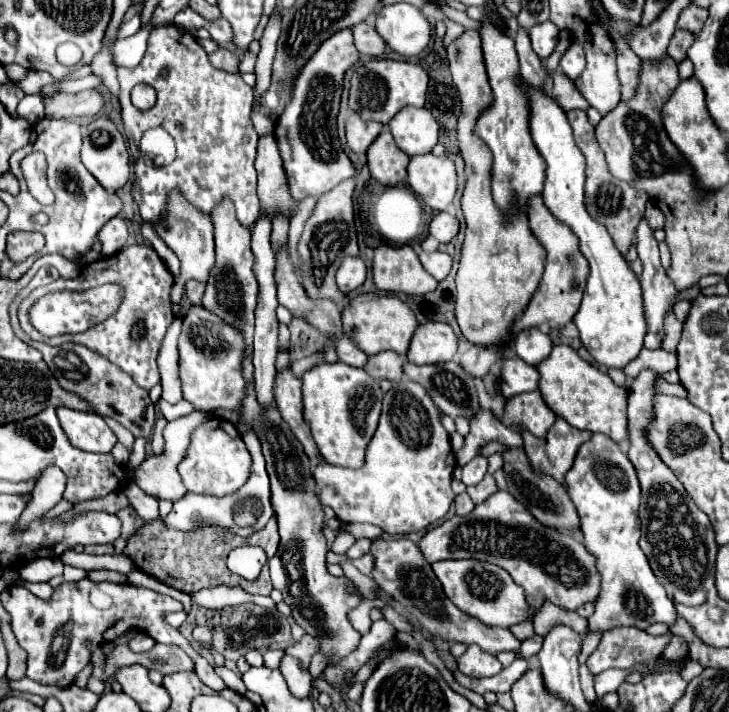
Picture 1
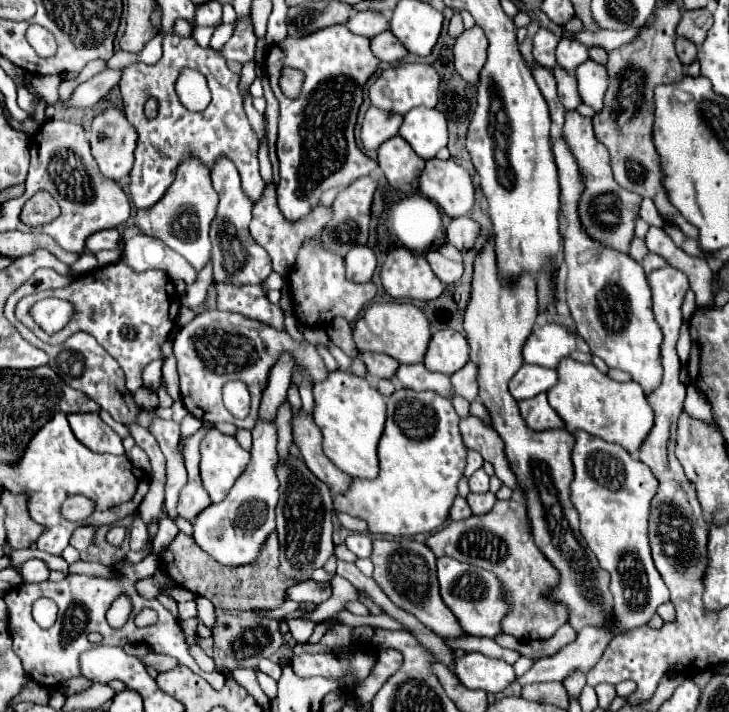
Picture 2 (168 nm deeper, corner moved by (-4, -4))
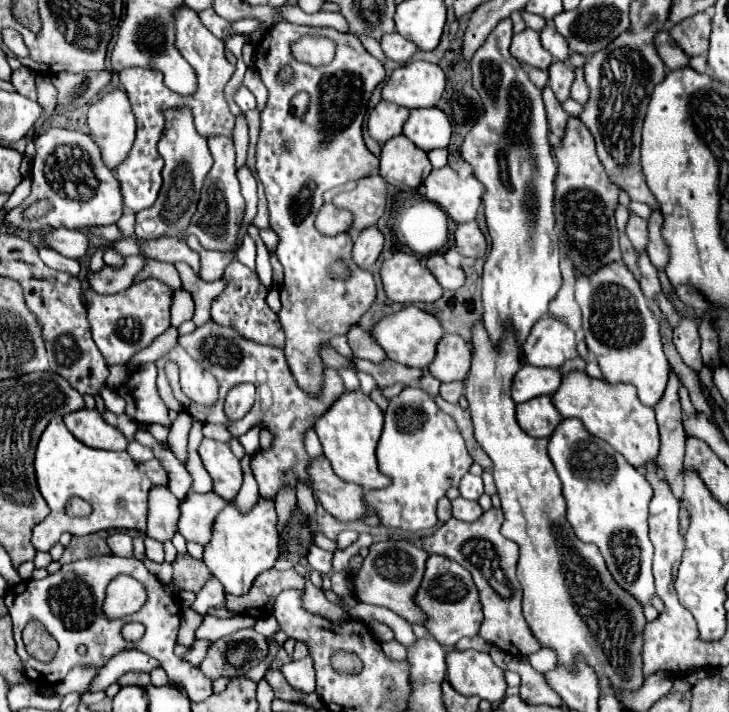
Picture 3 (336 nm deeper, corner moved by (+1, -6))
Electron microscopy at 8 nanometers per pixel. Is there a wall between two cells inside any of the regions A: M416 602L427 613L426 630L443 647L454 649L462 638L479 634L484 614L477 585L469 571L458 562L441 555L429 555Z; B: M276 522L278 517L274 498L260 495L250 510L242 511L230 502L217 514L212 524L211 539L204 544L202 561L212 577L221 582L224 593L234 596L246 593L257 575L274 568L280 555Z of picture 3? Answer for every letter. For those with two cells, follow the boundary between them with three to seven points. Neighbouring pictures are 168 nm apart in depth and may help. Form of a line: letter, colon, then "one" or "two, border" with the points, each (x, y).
A: one
B: one

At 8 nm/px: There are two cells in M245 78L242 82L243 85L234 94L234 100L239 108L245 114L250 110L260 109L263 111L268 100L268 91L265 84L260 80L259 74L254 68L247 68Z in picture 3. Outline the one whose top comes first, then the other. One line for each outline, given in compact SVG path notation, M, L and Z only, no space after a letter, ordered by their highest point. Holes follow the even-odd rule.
M247 68L247 72L245 72L244 76L245 78L242 82L244 88L247 88L247 90L256 97L256 109L263 111L268 100L267 87L265 87L265 84L260 80L259 74L254 68Z
M241 85L240 89L234 94L234 100L245 114L256 109L256 97L247 88L244 88L244 85Z

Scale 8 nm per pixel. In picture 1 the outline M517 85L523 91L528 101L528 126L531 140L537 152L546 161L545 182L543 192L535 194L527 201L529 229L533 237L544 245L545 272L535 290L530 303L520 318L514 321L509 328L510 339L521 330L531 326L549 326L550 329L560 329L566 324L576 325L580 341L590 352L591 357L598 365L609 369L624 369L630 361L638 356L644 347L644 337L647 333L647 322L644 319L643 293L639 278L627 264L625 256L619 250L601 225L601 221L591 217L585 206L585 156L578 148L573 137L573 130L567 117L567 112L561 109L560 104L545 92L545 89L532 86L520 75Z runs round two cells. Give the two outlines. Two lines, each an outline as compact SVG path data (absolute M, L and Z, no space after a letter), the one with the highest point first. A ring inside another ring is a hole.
M520 75L517 85L528 101L528 126L531 140L537 152L546 161L543 200L549 213L557 221L568 225L576 234L581 253L589 263L589 275L583 292L580 309L574 315L580 341L590 352L598 365L609 369L624 369L638 356L644 347L647 322L644 319L643 293L639 278L627 264L619 250L601 225L601 221L591 217L585 206L585 156L578 148L567 112L545 92L545 89L532 86Z
M541 193L535 194L527 201L525 212L528 215L529 229L532 230L533 237L544 245L545 272L524 313L509 328L510 339L531 326L540 328L544 325L549 326L550 329L560 329L572 323L576 311L580 309L589 275L589 263L581 253L576 234L569 229L568 225L557 221L557 218L549 213Z

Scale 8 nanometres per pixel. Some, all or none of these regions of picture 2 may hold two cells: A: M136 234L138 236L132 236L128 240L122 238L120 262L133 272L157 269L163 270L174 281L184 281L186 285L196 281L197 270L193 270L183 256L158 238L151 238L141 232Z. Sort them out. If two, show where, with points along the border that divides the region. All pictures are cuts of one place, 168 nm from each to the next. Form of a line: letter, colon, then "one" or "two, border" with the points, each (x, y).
A: one

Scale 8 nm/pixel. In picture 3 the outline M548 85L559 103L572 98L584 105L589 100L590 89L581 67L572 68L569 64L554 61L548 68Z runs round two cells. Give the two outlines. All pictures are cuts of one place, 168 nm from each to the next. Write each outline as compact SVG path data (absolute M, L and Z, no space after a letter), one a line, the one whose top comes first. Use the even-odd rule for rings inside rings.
M554 61L548 68L548 85L559 103L570 98L570 88L575 81L574 69L566 63Z
M581 67L573 68L575 74L575 81L570 88L570 98L579 102L579 104L584 105L589 100L590 89L589 85L586 83L584 78L584 70Z

